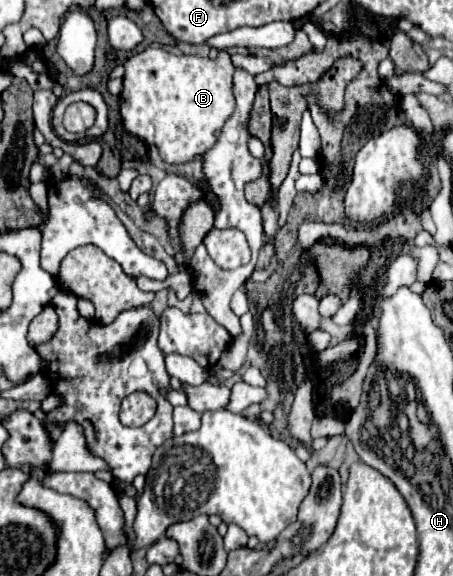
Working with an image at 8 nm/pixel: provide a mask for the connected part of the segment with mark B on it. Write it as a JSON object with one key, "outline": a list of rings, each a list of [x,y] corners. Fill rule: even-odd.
{"outline":[[[148,46],[124,62],[124,90],[120,94],[120,114],[124,128],[154,144],[160,158],[168,164],[186,164],[202,158],[212,144],[228,116],[232,116],[236,100],[232,96],[234,66],[228,52],[218,58],[176,56],[162,48]]]}

